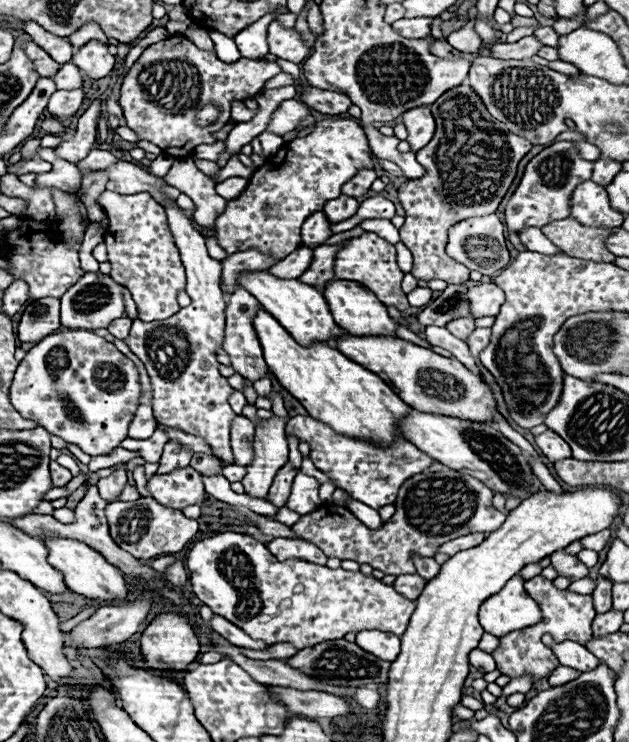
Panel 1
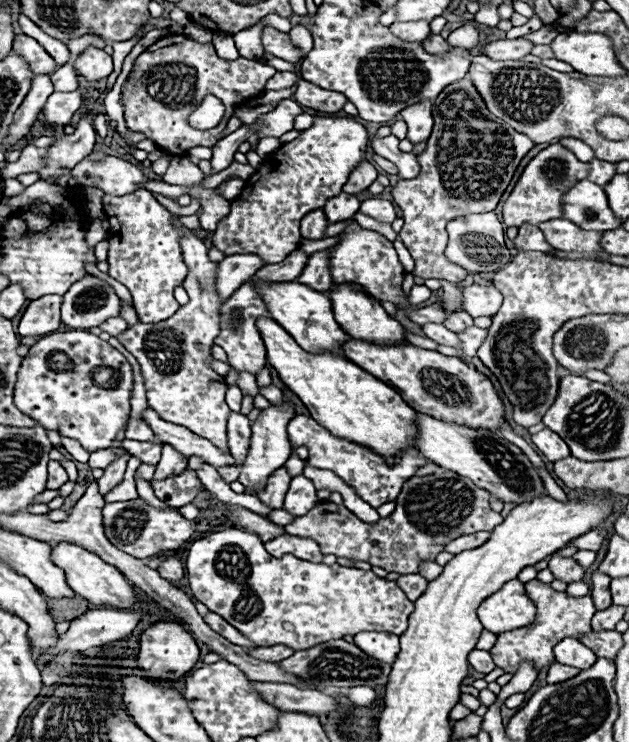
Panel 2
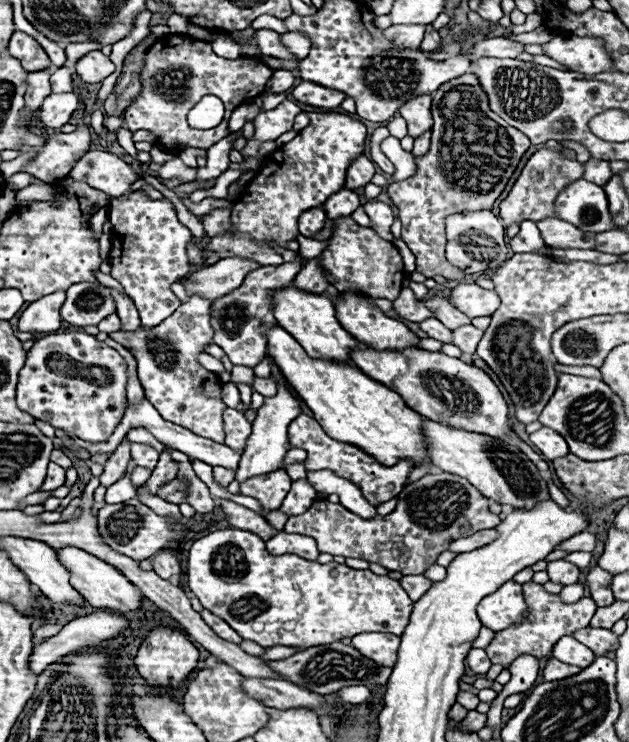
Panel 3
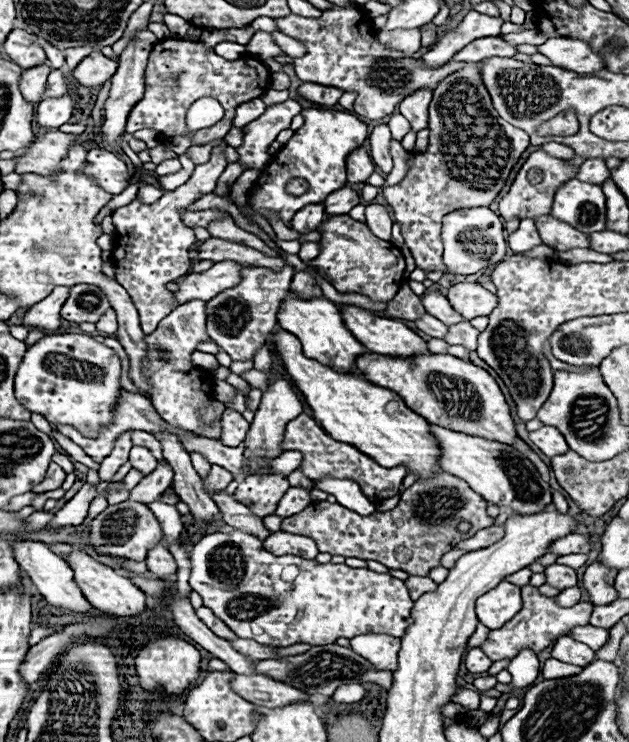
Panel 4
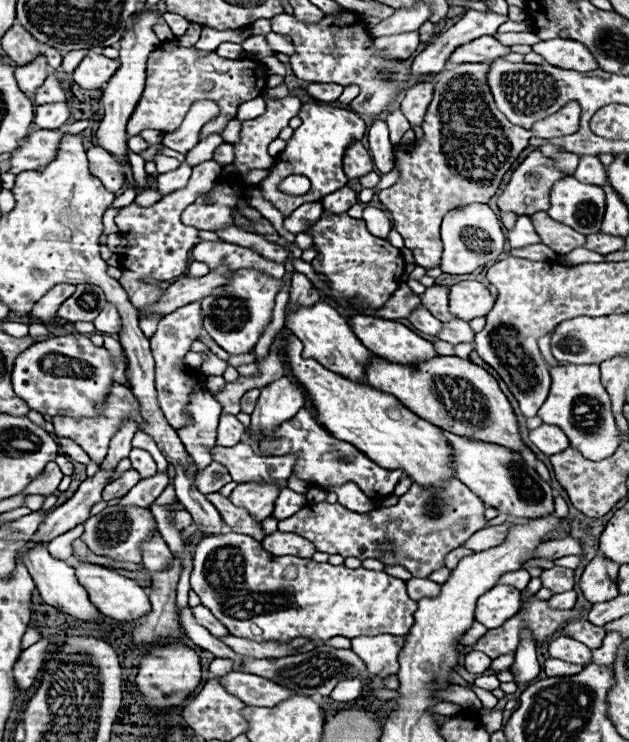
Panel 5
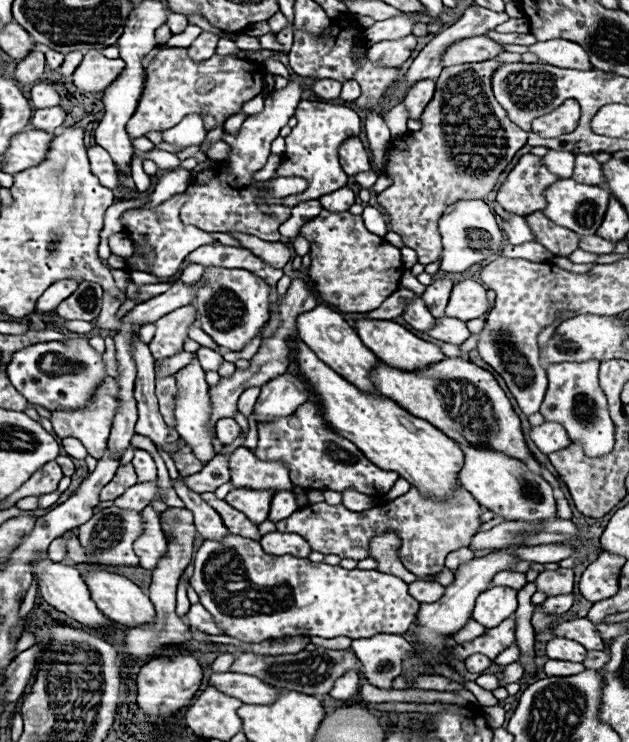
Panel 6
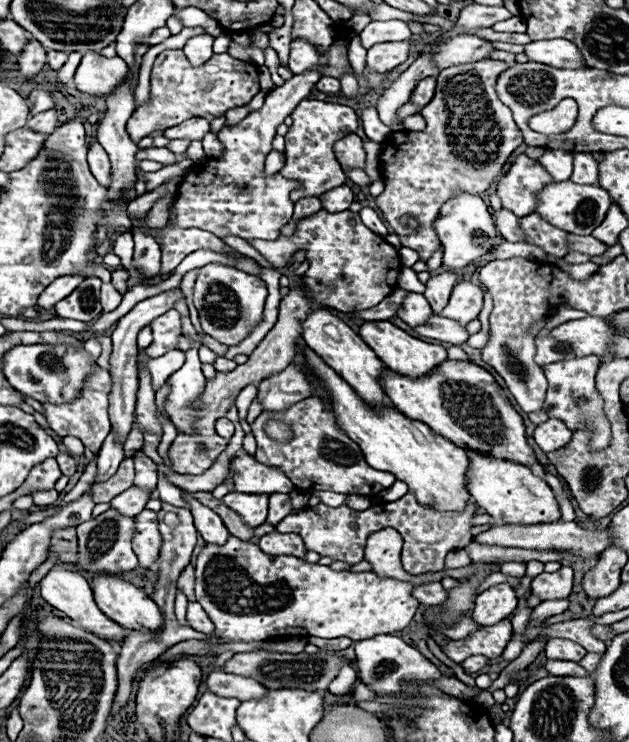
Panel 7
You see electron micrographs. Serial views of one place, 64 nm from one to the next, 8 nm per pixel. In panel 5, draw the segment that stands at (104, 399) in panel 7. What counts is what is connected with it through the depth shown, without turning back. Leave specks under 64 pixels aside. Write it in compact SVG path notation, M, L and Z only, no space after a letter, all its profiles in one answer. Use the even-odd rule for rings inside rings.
M114 384L114 388L110 390L110 396L104 404L104 408L100 410L100 416L98 418L92 418L92 420L72 420L72 418L52 418L52 424L54 424L54 430L58 436L64 436L64 438L72 438L74 442L78 442L84 452L96 462L100 464L108 452L108 446L110 446L110 440L112 436L120 430L122 422L128 420L128 418L134 418L134 422L140 426L144 424L142 416L140 416L140 402L138 398L132 394L130 388L126 386L120 386L120 384Z

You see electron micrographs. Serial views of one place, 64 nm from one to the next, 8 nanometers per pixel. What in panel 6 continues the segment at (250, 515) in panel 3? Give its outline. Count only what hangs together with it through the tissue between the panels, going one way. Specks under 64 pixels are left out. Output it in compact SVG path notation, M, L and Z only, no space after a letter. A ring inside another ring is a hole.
M204 492L202 498L208 500L208 504L210 504L212 508L216 508L218 514L222 514L222 520L224 520L224 524L228 526L230 534L244 534L246 538L256 538L256 540L262 538L260 532L258 532L258 526L252 524L240 510L232 508L226 500L216 498L214 492Z

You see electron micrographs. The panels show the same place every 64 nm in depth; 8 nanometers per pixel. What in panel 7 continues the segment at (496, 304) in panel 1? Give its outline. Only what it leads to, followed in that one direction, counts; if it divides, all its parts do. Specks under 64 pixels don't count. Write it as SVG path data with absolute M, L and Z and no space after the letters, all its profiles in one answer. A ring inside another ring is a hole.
M458 282L452 290L448 306L440 312L450 320L458 320L462 326L476 320L482 310L484 290L472 282Z

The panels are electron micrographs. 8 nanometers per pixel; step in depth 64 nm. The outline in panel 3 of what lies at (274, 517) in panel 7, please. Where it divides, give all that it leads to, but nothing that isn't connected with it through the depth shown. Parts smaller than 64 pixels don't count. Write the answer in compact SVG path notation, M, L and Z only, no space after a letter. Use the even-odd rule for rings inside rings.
M296 480L296 482L292 482L288 496L284 498L280 512L288 514L288 516L302 514L308 510L308 506L312 506L314 500L316 500L316 490L312 488L312 484L308 480Z

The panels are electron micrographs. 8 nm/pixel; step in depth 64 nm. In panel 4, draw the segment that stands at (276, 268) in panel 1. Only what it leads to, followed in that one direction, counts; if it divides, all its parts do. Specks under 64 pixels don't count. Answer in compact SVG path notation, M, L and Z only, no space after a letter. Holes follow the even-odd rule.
M285 265L280 272L262 267L246 267L241 272L238 286L220 292L206 302L208 334L210 338L230 354L232 360L254 360L254 354L264 346L270 332L276 326L276 310L290 290L294 268Z

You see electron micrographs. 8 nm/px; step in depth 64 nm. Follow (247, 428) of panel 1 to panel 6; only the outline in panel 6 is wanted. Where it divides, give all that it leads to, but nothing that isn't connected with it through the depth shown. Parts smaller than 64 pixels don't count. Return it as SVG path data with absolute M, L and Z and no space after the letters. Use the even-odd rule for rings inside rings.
M220 418L216 422L216 436L224 446L232 444L240 436L240 432L242 432L242 428L234 422L234 418Z

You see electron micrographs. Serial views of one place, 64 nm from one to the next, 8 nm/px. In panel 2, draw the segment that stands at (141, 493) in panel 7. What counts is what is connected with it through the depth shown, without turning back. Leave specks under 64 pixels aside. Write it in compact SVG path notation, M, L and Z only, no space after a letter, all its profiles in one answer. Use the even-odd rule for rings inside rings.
M166 444L162 448L162 460L156 466L154 478L166 478L172 474L180 474L180 470L186 470L186 468L188 468L188 456L180 454L176 448Z

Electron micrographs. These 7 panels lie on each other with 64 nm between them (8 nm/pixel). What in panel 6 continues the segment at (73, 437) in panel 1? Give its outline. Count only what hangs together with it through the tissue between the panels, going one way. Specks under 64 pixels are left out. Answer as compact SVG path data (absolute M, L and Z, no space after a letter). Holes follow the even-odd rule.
M68 338L64 342L38 342L14 354L8 364L12 386L34 406L54 410L84 410L94 392L106 378L102 354L98 354L86 338Z

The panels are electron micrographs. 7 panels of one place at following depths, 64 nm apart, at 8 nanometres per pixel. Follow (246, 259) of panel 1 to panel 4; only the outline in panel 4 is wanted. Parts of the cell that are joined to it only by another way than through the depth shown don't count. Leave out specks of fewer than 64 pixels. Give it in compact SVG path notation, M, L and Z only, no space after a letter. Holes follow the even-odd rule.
M224 260L224 262L216 262L210 270L200 272L200 274L188 274L184 278L178 280L180 290L174 294L178 304L184 304L188 300L212 300L216 294L238 286L240 282L240 272L246 266L232 262L232 260Z

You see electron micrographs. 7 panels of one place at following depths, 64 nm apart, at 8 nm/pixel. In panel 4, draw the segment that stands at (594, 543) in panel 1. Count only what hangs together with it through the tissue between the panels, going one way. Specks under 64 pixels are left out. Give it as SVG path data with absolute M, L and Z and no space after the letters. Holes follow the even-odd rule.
M568 534L556 542L552 542L552 548L548 552L554 552L558 556L564 554L588 554L590 552L590 540L582 534Z

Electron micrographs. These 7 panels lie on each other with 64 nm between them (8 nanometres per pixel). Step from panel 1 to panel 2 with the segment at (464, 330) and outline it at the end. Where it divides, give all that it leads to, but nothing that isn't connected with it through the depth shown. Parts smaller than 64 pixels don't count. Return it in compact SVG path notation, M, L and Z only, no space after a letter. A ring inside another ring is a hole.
M466 312L450 314L450 316L446 318L446 322L444 322L444 326L446 326L448 330L456 332L456 334L464 332L464 330L466 330L466 328L470 328L472 324L474 324L474 320L472 320L472 316L470 316L470 314L466 314Z

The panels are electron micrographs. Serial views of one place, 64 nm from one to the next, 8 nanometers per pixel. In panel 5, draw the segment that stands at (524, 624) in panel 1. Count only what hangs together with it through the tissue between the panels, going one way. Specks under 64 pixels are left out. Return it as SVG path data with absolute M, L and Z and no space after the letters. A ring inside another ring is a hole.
M498 584L480 596L476 603L475 620L486 628L496 628L520 610L520 590Z

